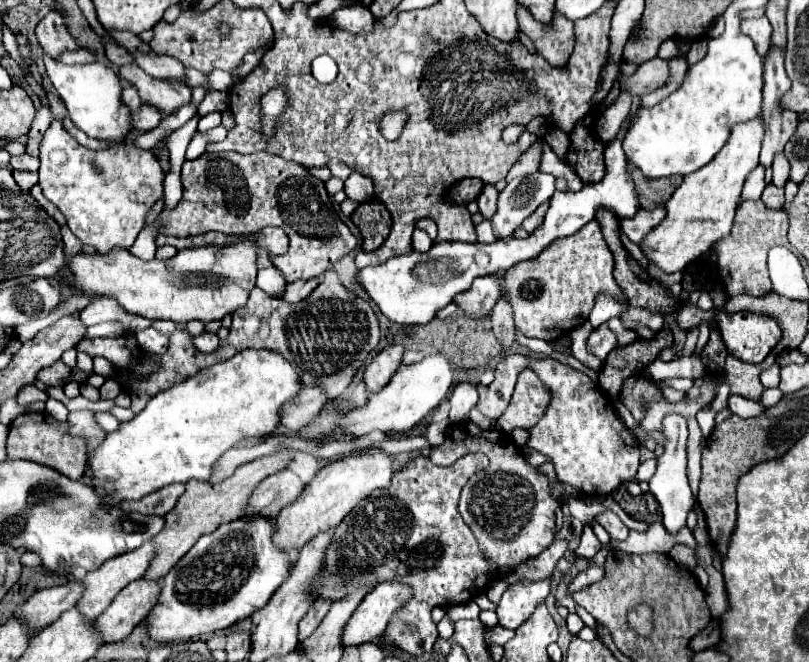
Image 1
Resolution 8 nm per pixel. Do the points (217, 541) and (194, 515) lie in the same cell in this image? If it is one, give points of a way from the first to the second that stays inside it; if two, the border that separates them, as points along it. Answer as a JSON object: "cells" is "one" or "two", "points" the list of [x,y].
{"cells":"two","points":[[180,559],[188,553],[188,550],[194,544],[198,543],[202,536],[212,534],[222,524],[233,522],[241,517]]}

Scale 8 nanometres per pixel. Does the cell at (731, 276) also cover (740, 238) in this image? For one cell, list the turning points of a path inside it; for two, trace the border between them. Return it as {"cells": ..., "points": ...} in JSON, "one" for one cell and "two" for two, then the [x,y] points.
{"cells":"one","points":[[743,259]]}

